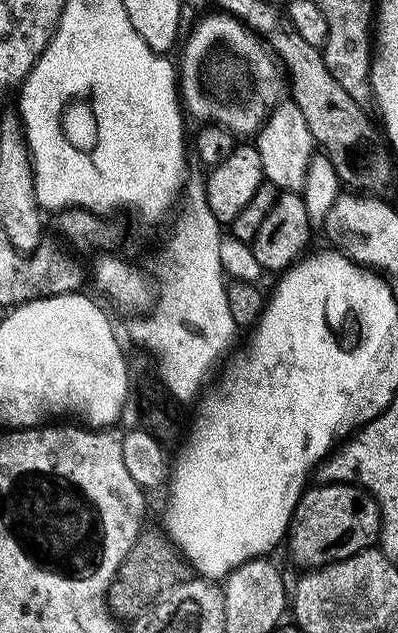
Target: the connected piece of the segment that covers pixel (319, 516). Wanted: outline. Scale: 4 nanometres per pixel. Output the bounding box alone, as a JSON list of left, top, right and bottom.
[284,481,382,569]

